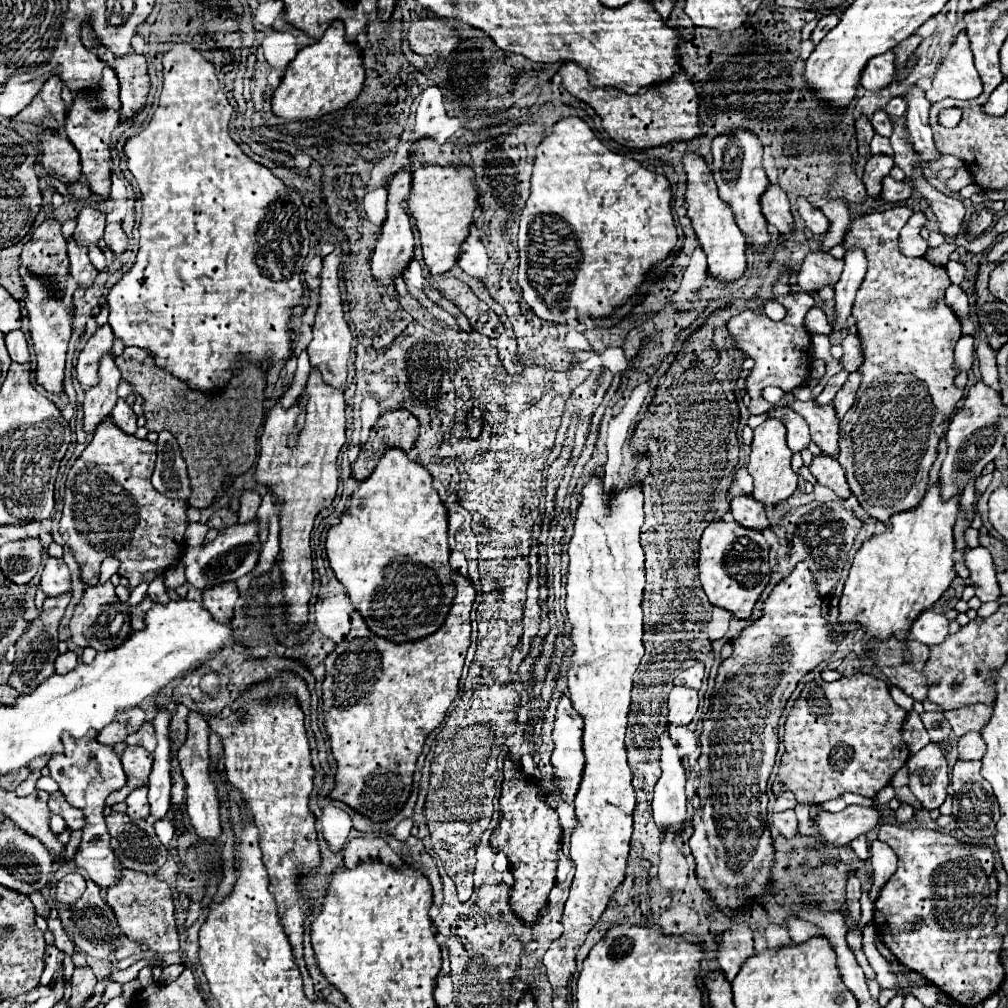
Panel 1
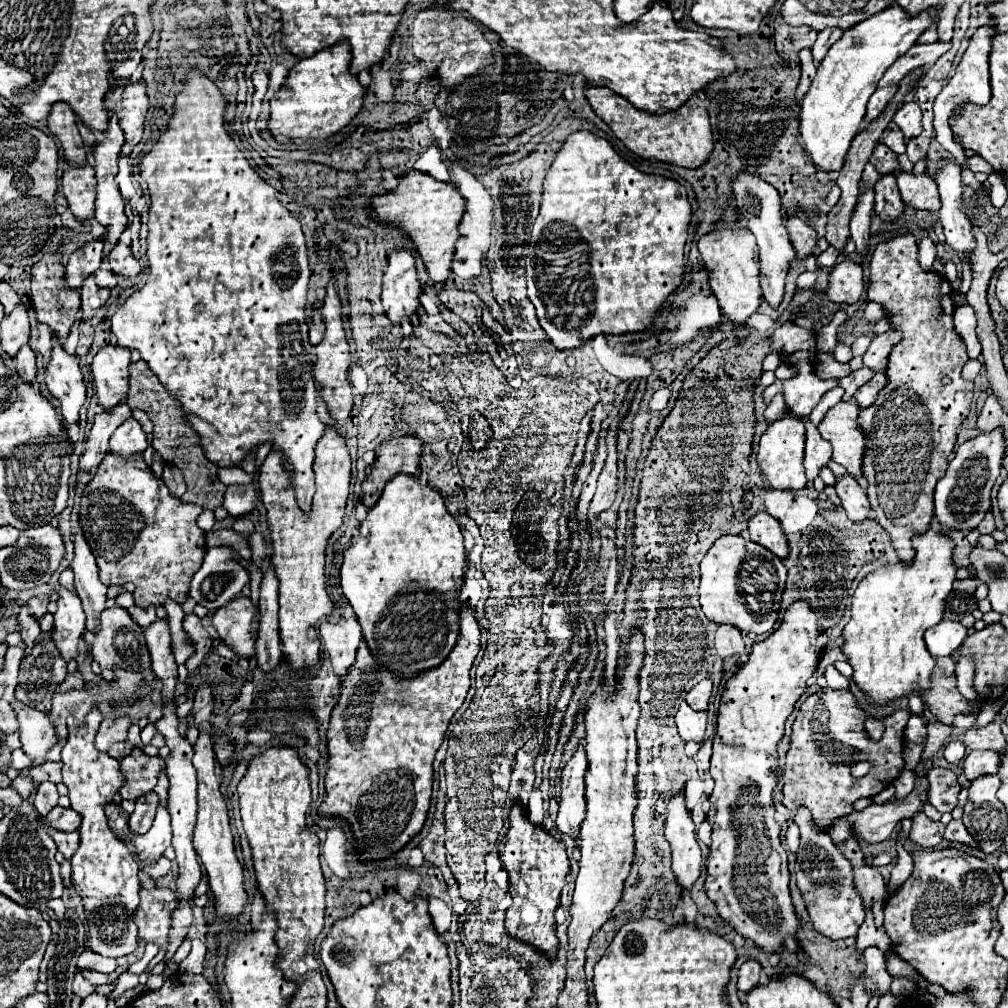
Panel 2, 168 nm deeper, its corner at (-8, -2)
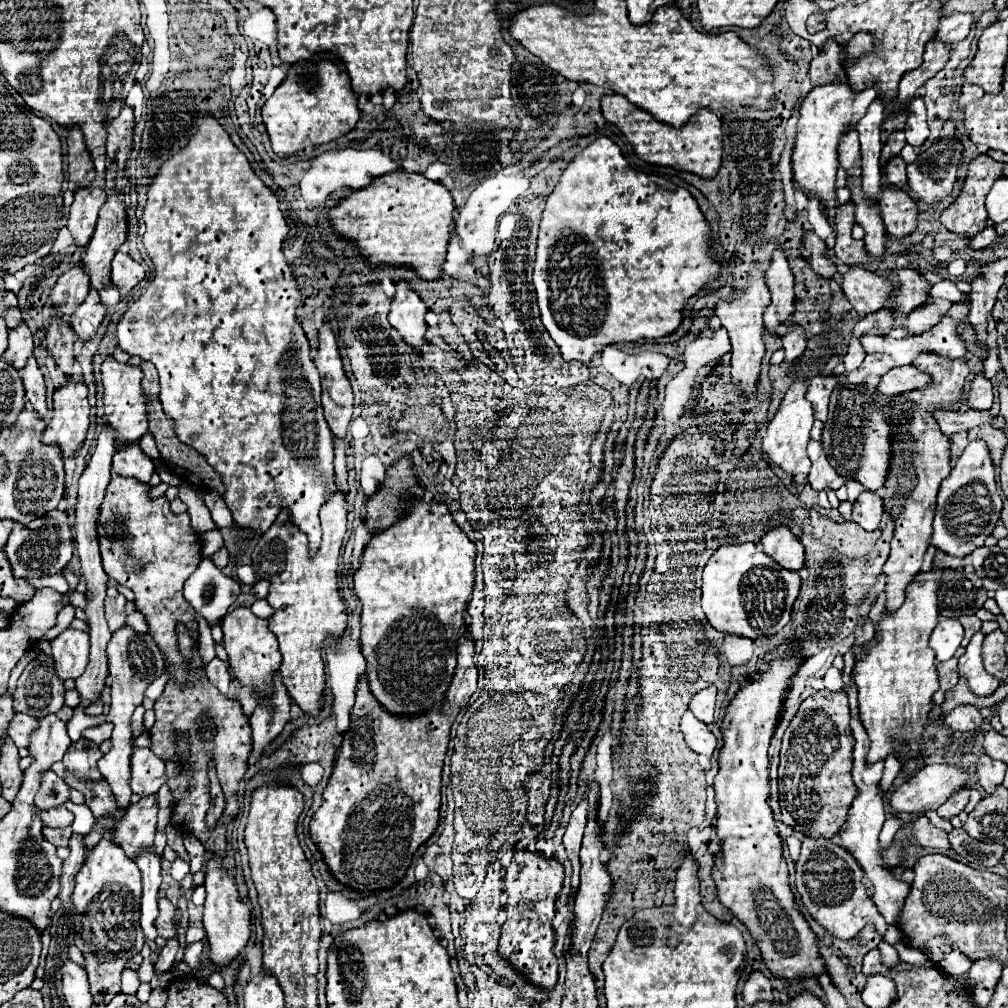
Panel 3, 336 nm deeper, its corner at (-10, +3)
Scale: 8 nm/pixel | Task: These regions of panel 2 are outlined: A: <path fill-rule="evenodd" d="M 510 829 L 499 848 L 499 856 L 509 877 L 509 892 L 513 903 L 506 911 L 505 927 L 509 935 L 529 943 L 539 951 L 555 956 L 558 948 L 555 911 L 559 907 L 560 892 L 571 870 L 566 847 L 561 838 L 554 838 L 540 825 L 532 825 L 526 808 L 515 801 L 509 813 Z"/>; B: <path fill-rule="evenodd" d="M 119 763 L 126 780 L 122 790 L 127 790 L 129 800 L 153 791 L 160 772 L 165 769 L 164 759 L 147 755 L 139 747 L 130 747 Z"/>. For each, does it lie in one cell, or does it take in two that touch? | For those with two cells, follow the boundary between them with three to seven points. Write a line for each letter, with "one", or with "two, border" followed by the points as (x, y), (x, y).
A: one
B: one

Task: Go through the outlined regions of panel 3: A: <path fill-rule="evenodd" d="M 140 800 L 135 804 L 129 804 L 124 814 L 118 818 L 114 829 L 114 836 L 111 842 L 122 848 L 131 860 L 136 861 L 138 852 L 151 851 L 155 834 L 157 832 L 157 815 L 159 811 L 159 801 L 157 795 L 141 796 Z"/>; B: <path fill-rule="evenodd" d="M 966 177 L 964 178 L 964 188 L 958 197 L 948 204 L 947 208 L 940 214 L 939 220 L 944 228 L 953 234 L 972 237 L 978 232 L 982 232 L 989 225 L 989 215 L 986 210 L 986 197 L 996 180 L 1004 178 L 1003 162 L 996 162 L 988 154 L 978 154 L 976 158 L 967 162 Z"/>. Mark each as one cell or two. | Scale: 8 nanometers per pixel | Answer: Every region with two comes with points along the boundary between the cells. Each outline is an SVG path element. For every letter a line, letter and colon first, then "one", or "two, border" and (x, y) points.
A: one
B: one

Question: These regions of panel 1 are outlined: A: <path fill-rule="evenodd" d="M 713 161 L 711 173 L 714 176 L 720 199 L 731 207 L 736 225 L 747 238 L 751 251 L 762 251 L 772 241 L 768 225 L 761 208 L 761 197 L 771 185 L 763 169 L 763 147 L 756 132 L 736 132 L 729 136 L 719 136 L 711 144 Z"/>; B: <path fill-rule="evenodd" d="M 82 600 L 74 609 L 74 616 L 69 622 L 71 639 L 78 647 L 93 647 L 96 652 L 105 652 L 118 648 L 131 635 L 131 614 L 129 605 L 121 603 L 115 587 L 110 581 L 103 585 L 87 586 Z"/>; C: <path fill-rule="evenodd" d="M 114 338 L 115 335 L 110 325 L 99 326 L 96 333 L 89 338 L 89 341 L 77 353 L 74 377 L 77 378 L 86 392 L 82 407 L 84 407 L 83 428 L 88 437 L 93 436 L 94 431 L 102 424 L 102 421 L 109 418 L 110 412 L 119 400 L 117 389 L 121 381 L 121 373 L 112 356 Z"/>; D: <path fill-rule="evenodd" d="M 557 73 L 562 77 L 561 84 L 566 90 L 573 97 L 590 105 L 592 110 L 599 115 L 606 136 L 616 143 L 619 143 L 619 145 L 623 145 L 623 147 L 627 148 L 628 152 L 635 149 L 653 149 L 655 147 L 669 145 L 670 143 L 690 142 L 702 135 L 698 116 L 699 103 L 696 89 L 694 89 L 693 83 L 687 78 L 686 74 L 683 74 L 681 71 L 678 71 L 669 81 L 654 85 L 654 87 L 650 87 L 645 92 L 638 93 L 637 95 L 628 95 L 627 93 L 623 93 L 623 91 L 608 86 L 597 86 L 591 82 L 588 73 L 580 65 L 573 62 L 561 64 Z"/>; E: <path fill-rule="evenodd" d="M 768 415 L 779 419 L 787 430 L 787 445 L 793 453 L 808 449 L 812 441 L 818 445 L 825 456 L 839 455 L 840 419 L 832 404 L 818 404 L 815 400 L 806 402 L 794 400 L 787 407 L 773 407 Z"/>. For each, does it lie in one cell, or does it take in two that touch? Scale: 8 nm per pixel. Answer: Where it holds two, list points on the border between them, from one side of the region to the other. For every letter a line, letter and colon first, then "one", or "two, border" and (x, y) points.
A: one
B: one
C: two, border (111, 355), (105, 355), (100, 360), (97, 369), (98, 382), (93, 387), (85, 390)
D: one
E: two, border (788, 406), (804, 419), (812, 440)

